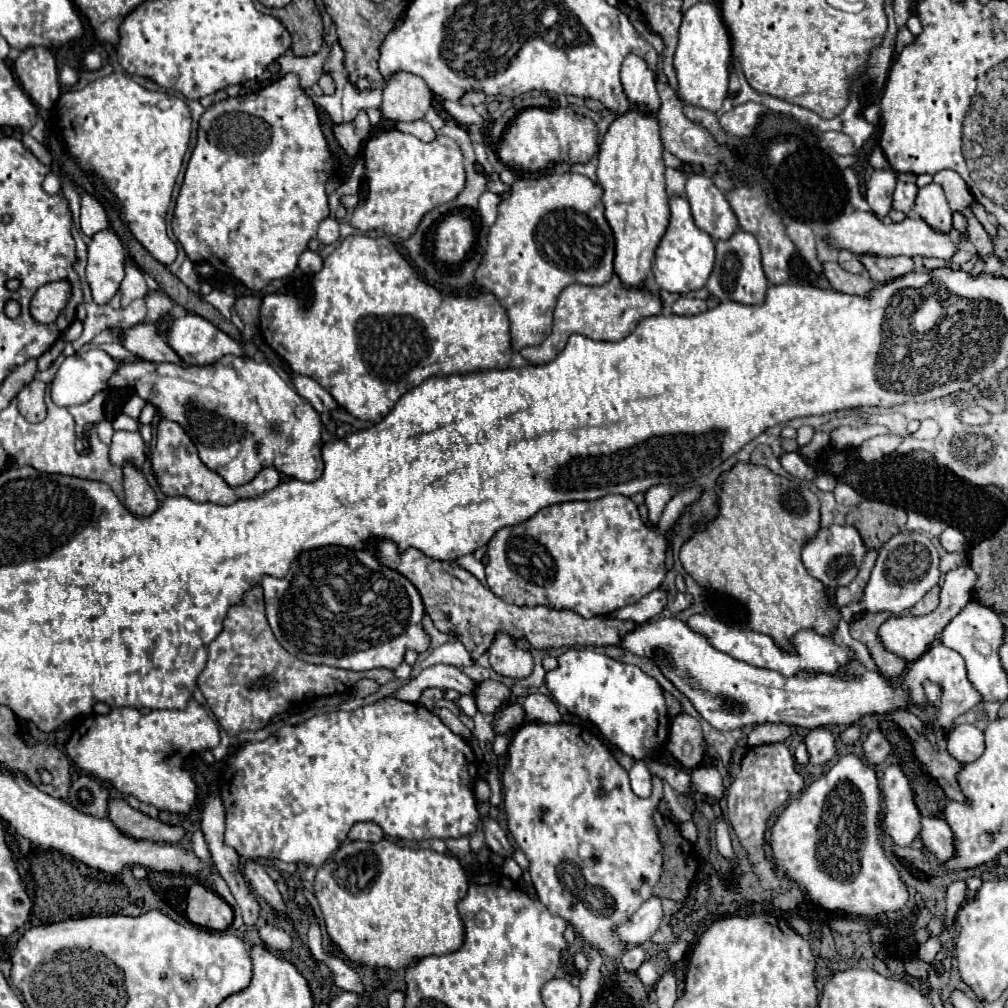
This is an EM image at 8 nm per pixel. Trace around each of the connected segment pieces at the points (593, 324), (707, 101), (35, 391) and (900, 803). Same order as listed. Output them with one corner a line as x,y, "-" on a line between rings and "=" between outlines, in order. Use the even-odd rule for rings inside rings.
614,274
608,284
602,286
584,286
584,284
570,284
558,298
558,306
554,310
554,330
540,346
526,347
520,354
530,364
546,364
562,352
570,334
582,334
592,340
606,340
618,342
628,336
642,318
656,316
662,310
662,302
658,296
650,294
644,288
624,288
620,278
=
698,2
684,12
678,32
678,46
674,52
674,70
678,78
678,98
684,104
718,112
728,94
728,68
730,68
730,36
722,22
716,2
=
32,380
18,392
18,396
16,396
18,410
22,412
22,416
26,416
26,420
38,422
38,420
42,420
42,416
46,416
44,390
46,390
44,382
=
892,764
886,768
882,778
884,792
884,826
896,846
910,846
920,834
920,812
914,802
910,782
900,768

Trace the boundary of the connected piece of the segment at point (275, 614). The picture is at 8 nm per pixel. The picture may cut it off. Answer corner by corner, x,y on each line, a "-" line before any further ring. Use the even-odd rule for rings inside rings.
342,546
310,550
294,560
288,578
264,576
262,588
266,616
276,640
282,648
308,664
326,664
354,672
372,668
394,670
398,664
402,664
406,650
424,652
430,644
420,624
424,616
424,604
418,590
408,578
382,566
372,552
350,550

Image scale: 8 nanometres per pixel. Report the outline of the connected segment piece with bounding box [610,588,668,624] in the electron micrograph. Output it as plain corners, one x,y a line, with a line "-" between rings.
656,588
654,592
650,592
648,596
640,598
636,604
624,606
616,612
612,612
612,618
622,618
622,620
634,620
638,624
648,622
650,618
654,618
656,614
660,614
668,604
668,592
664,588

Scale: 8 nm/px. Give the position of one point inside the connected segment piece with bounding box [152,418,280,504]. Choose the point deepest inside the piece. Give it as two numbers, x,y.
180,472

